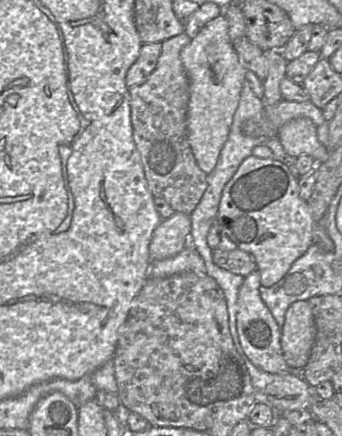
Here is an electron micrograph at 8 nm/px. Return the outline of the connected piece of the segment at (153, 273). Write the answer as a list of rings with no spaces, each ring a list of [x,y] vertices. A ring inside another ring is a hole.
[[[191,244],[173,257],[152,261],[149,269],[149,277],[155,278],[166,278],[182,273],[208,276],[203,258]]]

